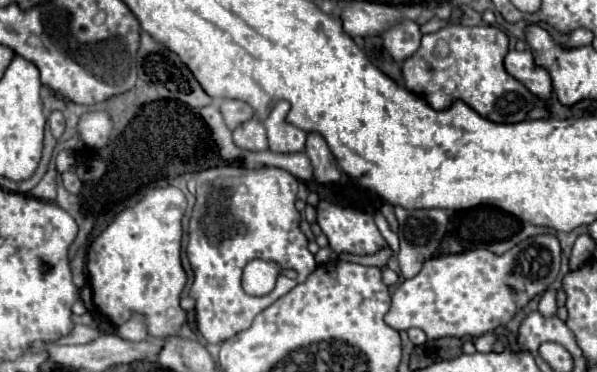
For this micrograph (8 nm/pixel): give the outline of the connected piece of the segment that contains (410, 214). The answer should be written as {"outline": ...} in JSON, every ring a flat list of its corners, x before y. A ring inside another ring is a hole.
{"outline":[[396,207,396,217,400,223,398,261,402,275,408,279,418,275,430,253,440,249,440,241,446,235,450,217,444,209,408,211,402,207]]}

